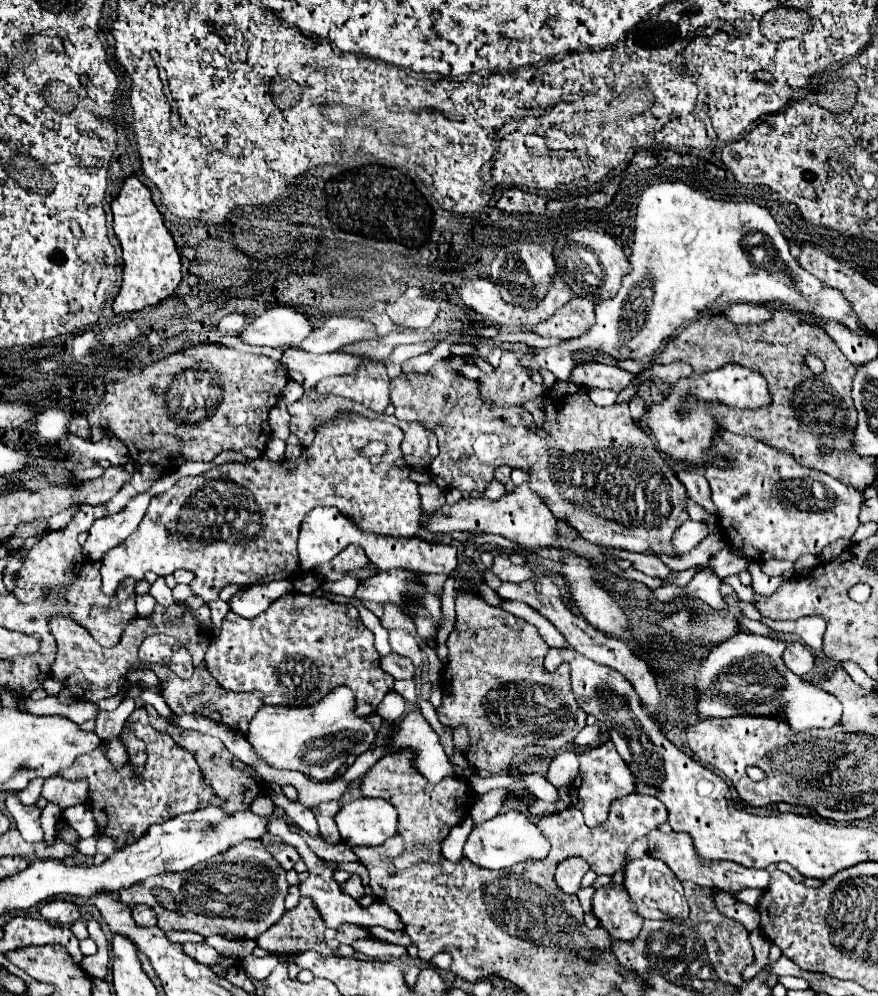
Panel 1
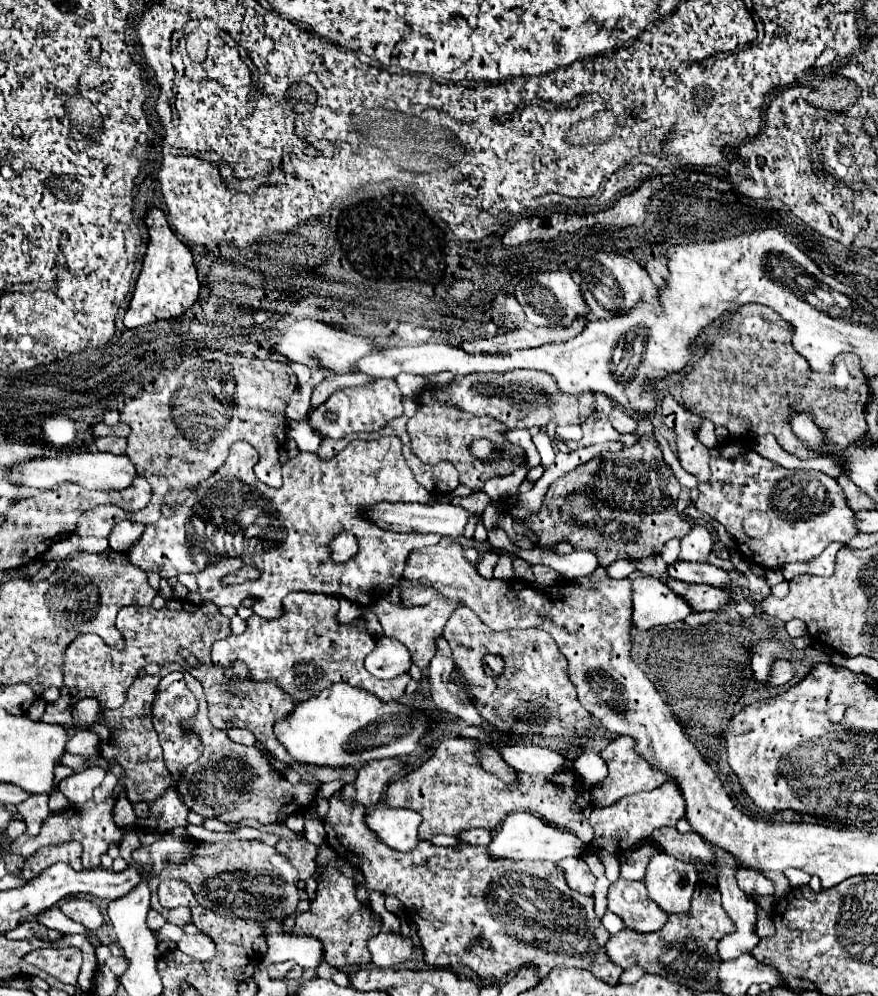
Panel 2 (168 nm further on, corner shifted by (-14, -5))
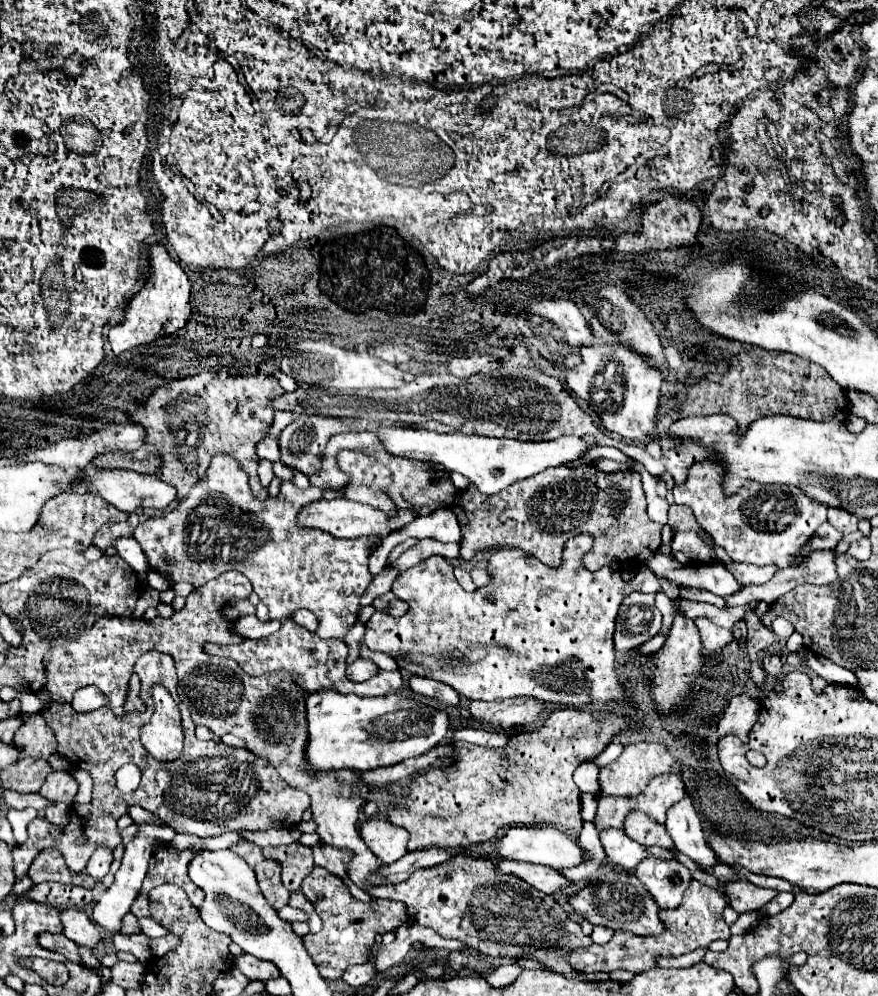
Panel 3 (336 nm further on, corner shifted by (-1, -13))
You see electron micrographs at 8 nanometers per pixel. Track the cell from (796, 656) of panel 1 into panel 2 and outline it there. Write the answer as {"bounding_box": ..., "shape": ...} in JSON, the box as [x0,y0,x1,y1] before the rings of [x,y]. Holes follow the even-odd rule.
{"bounding_box":[769,657,799,687],"shape":[[[789,657],[779,659],[779,661],[775,661],[775,663],[773,663],[769,685],[773,685],[773,687],[777,687],[777,685],[785,685],[785,683],[789,683],[789,681],[793,681],[793,679],[795,679],[797,671],[799,671],[797,661],[791,661]]]}

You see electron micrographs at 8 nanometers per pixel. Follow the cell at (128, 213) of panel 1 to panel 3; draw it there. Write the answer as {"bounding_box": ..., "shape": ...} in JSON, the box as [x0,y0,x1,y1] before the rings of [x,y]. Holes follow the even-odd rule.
{"bounding_box":[110,245,192,355],"shape":[[[152,245],[150,249],[150,267],[152,275],[148,283],[140,289],[140,293],[128,303],[126,309],[126,321],[114,329],[110,329],[110,343],[114,355],[122,355],[124,351],[138,347],[138,345],[148,345],[154,339],[158,339],[160,331],[164,329],[166,335],[176,333],[186,325],[190,319],[192,307],[190,307],[190,279],[182,271],[182,267],[168,255],[166,247],[162,245]]]}

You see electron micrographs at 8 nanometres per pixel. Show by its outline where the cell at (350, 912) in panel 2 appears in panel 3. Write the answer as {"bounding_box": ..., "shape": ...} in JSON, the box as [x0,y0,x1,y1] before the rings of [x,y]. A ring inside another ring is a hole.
{"bounding_box":[300,867,406,979],"shape":[[[314,867],[312,873],[302,881],[300,891],[316,903],[316,913],[322,919],[322,929],[318,935],[308,933],[304,945],[314,959],[320,975],[324,979],[340,979],[344,969],[354,963],[368,963],[370,951],[374,947],[374,937],[398,929],[406,919],[406,905],[402,901],[372,899],[372,903],[358,901],[350,895],[346,883],[322,867]]]}

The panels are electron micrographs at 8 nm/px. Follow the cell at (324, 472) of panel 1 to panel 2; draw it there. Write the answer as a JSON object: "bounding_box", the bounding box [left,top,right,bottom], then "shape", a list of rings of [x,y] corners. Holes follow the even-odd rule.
{"bounding_box":[127,435,439,617],"shape":[[[385,435],[377,441],[351,441],[339,455],[329,461],[319,459],[317,453],[303,453],[283,467],[283,487],[267,487],[261,483],[253,467],[257,463],[257,453],[249,445],[249,483],[237,481],[237,493],[219,493],[219,489],[199,487],[191,493],[185,503],[171,507],[171,517],[161,517],[157,523],[145,527],[141,539],[127,551],[127,559],[143,569],[145,573],[157,573],[163,579],[177,577],[181,573],[193,573],[203,589],[203,599],[213,601],[219,607],[231,605],[239,607],[245,599],[253,601],[255,613],[261,617],[279,617],[281,599],[295,591],[315,591],[343,595],[359,605],[371,605],[381,597],[381,589],[393,587],[399,583],[405,567],[405,559],[413,549],[423,549],[439,543],[439,535],[419,535],[419,533],[395,533],[379,529],[375,523],[365,519],[369,507],[377,503],[433,503],[435,497],[415,481],[413,471],[409,469],[403,451],[403,443],[395,435]],[[339,531],[351,531],[359,539],[357,555],[347,563],[333,563],[327,557],[327,545],[333,535]],[[243,565],[259,569],[261,577],[257,581],[247,581],[243,585],[223,585],[223,579]]]}

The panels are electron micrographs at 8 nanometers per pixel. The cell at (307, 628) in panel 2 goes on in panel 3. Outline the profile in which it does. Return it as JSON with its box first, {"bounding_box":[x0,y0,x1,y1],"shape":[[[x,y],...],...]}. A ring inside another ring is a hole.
{"bounding_box":[206,619,402,697],"shape":[[[284,619],[280,631],[272,633],[266,639],[244,639],[238,645],[220,647],[214,643],[206,645],[206,651],[210,655],[224,655],[232,657],[248,675],[268,675],[276,669],[286,669],[298,685],[304,689],[304,693],[312,693],[320,687],[334,689],[340,693],[356,693],[360,697],[372,697],[372,695],[386,695],[386,693],[398,693],[402,687],[402,675],[400,671],[380,671],[366,683],[354,683],[346,677],[346,655],[348,649],[342,641],[324,641],[316,633],[310,633],[308,629],[300,627],[292,619]]]}

